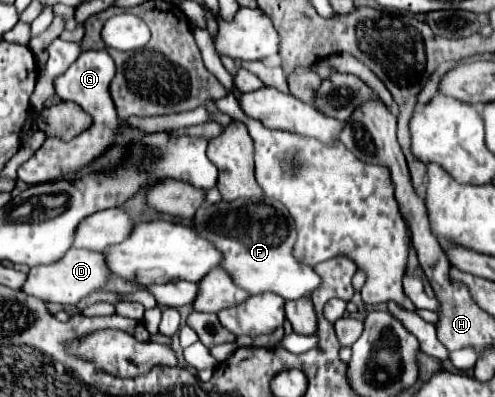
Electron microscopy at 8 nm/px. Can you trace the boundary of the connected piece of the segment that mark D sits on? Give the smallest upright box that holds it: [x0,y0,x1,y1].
[22,249,112,305]

